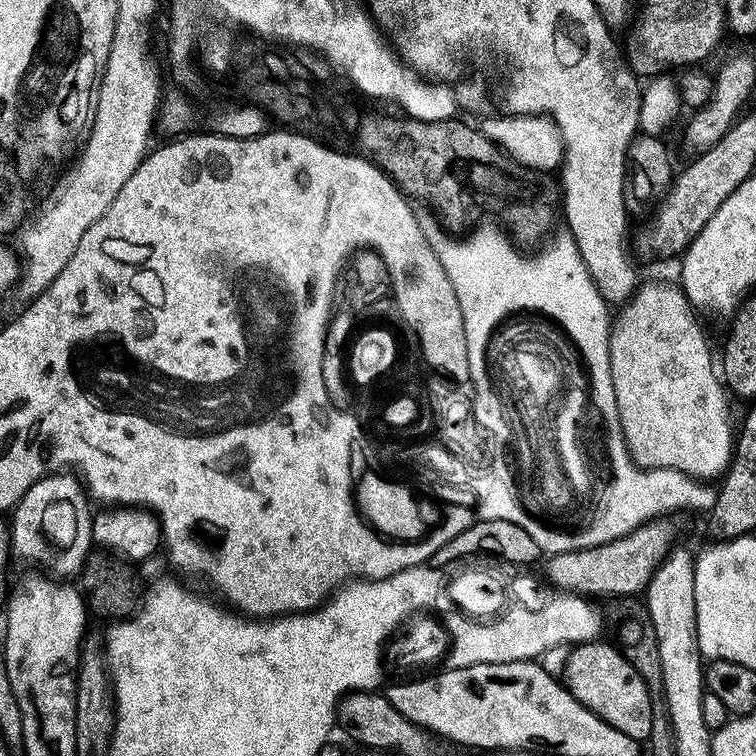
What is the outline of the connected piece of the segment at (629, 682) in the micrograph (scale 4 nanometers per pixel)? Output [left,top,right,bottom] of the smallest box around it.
[554,635,653,736]

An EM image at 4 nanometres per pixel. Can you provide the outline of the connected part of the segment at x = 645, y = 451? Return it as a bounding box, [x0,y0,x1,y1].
[608,283,734,482]

